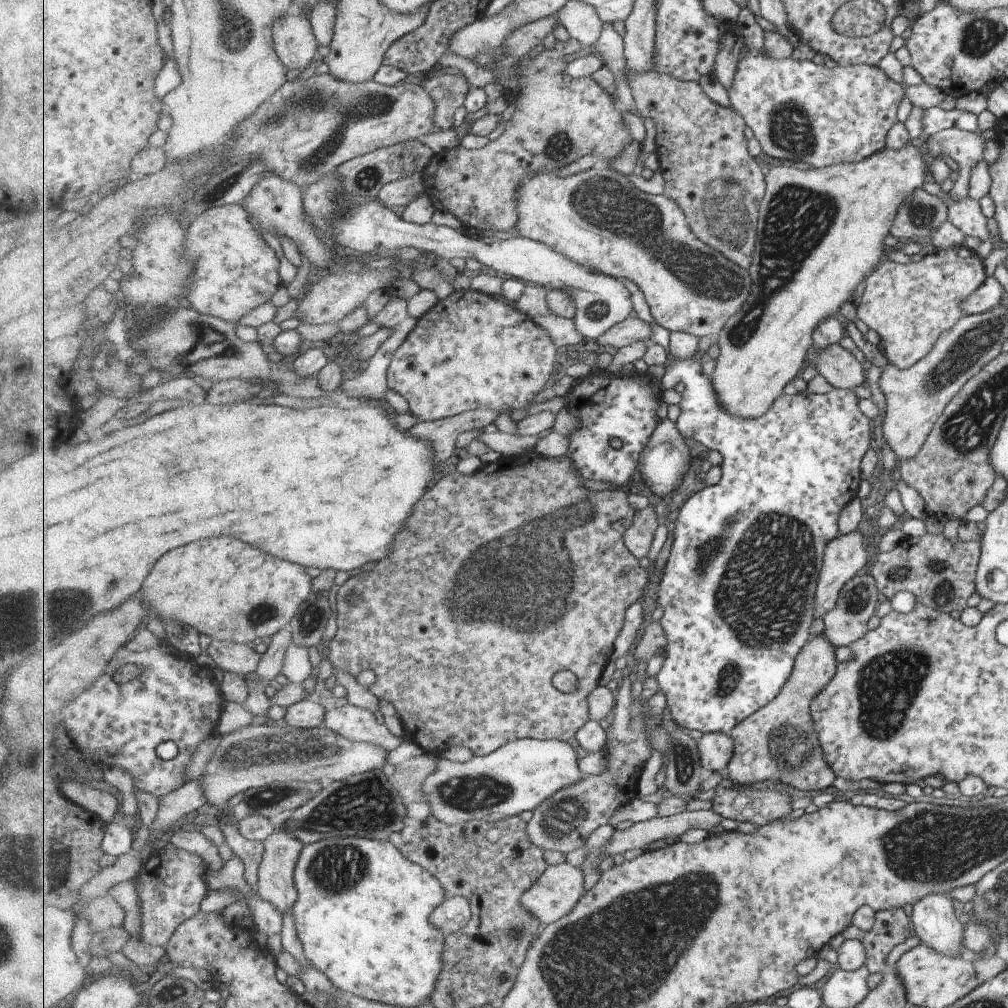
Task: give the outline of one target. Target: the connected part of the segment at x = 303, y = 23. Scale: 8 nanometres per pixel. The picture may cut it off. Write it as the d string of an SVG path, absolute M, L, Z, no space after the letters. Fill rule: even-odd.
M291 11L275 24L275 41L289 69L308 68L318 58L314 24L302 11Z

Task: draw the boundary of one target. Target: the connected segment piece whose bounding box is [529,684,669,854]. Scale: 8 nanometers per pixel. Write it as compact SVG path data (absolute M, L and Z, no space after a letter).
M632 685L622 686L614 722L607 729L609 745L605 757L609 763L608 769L599 775L589 775L581 783L561 790L534 811L534 816L529 822L529 835L536 846L545 851L556 850L564 854L578 850L586 844L592 832L596 832L604 824L610 824L612 816L620 810L620 806L638 798L638 777L654 752L650 748L648 734L645 734L647 718L656 715L661 725L661 716L669 707L669 698L660 690L649 703L644 703L641 698L636 702L632 700Z

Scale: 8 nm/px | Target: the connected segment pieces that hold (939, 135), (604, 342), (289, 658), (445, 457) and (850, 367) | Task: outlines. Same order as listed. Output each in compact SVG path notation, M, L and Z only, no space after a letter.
M950 127L931 134L922 145L924 152L933 157L950 156L960 166L959 179L947 194L952 201L961 201L969 196L969 176L973 166L983 158L984 142L996 138L995 128L973 134Z
M630 317L628 320L614 325L612 329L606 331L597 341L598 350L605 347L616 347L623 349L638 341L646 341L652 344L652 326L646 324L638 317Z
M292 638L288 646L281 673L292 684L304 684L314 674L314 664L310 660L310 650L308 648L298 645L294 638Z
M492 409L468 411L446 420L419 420L408 430L414 437L429 441L434 446L437 464L444 464L454 456L454 448L461 435L468 431L481 431L484 426L492 424L500 414L501 412Z
M832 343L819 351L816 347L810 347L806 360L807 366L815 366L817 374L824 376L836 389L852 389L866 384L866 372L862 363L839 343Z

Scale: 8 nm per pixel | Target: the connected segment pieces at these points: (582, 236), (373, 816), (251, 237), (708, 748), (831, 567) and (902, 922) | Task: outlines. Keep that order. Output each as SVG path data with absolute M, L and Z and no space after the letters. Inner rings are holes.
M597 165L568 176L557 176L554 171L532 173L525 178L517 193L519 223L516 227L519 236L549 244L607 275L621 280L628 278L646 296L656 322L672 332L688 332L702 338L720 336L733 316L749 302L755 285L750 270L706 244L692 230L689 218L678 201L665 194L642 192L621 171Z
M372 769L343 781L334 781L318 796L293 812L287 820L287 830L305 845L335 836L364 836L389 841L392 832L404 830L406 816L408 810L398 788L381 769Z
M226 205L204 213L192 222L185 238L187 260L193 259L196 262L186 293L187 302L201 313L214 315L230 324L237 324L252 310L268 302L274 302L274 294L278 294L278 290L282 287L280 260L274 248L271 248L262 235L252 227L252 222L248 220L248 214L243 207L244 205Z
M705 733L699 744L703 766L710 773L728 772L735 755L735 740L726 733Z
M858 528L830 542L825 550L821 581L818 582L814 618L822 618L834 610L841 588L866 566L868 542Z
M900 907L879 910L872 930L862 933L860 941L865 948L865 965L870 973L885 974L890 969L885 964L887 954L904 942L912 931L911 917Z

